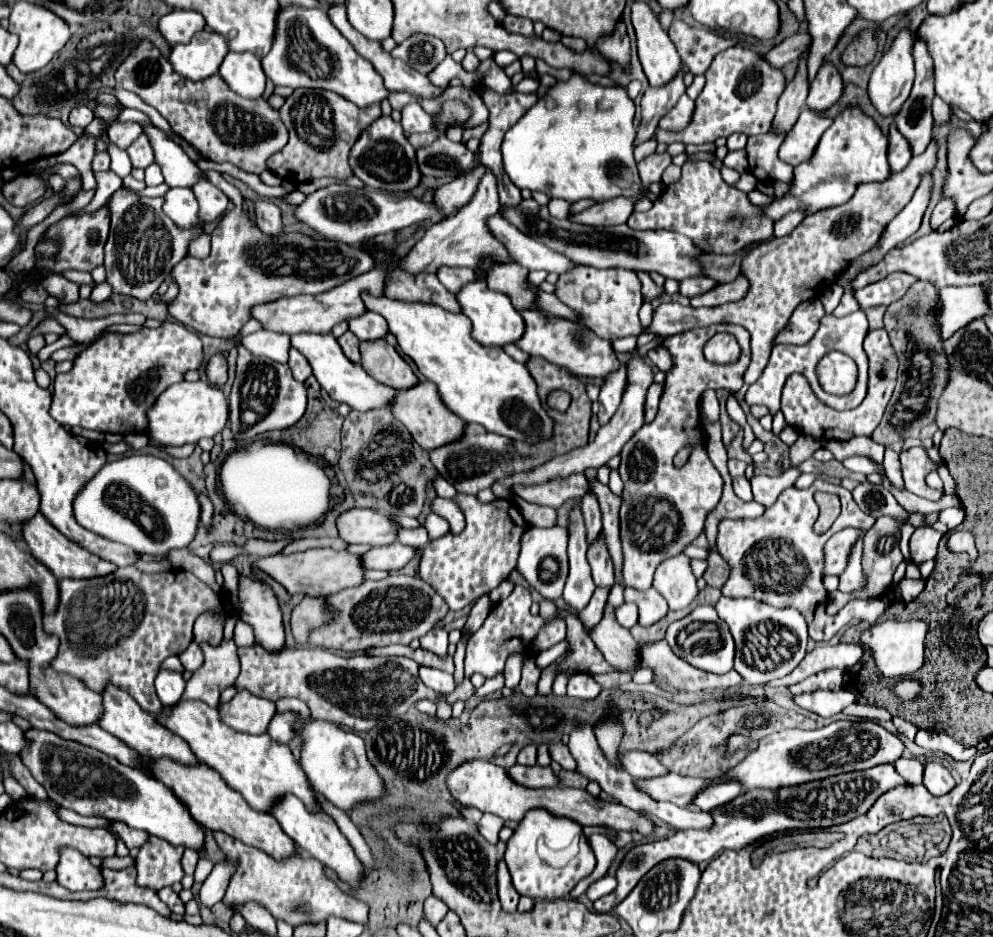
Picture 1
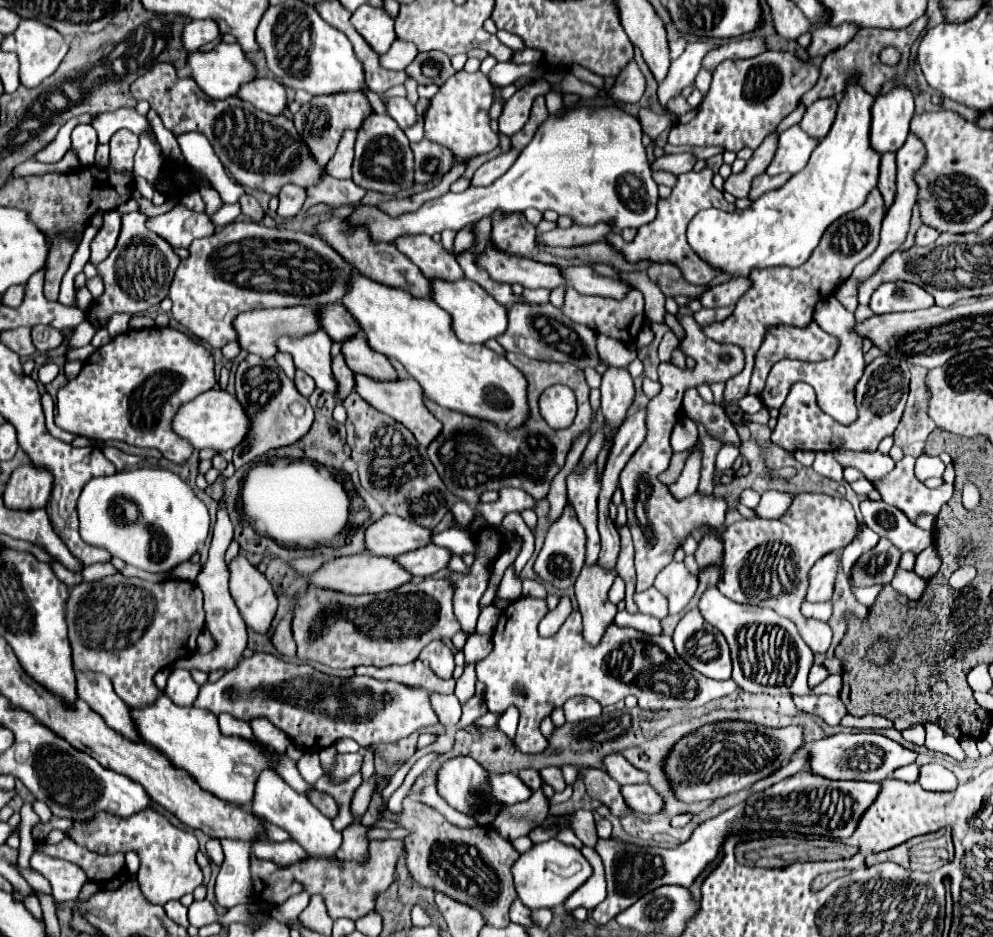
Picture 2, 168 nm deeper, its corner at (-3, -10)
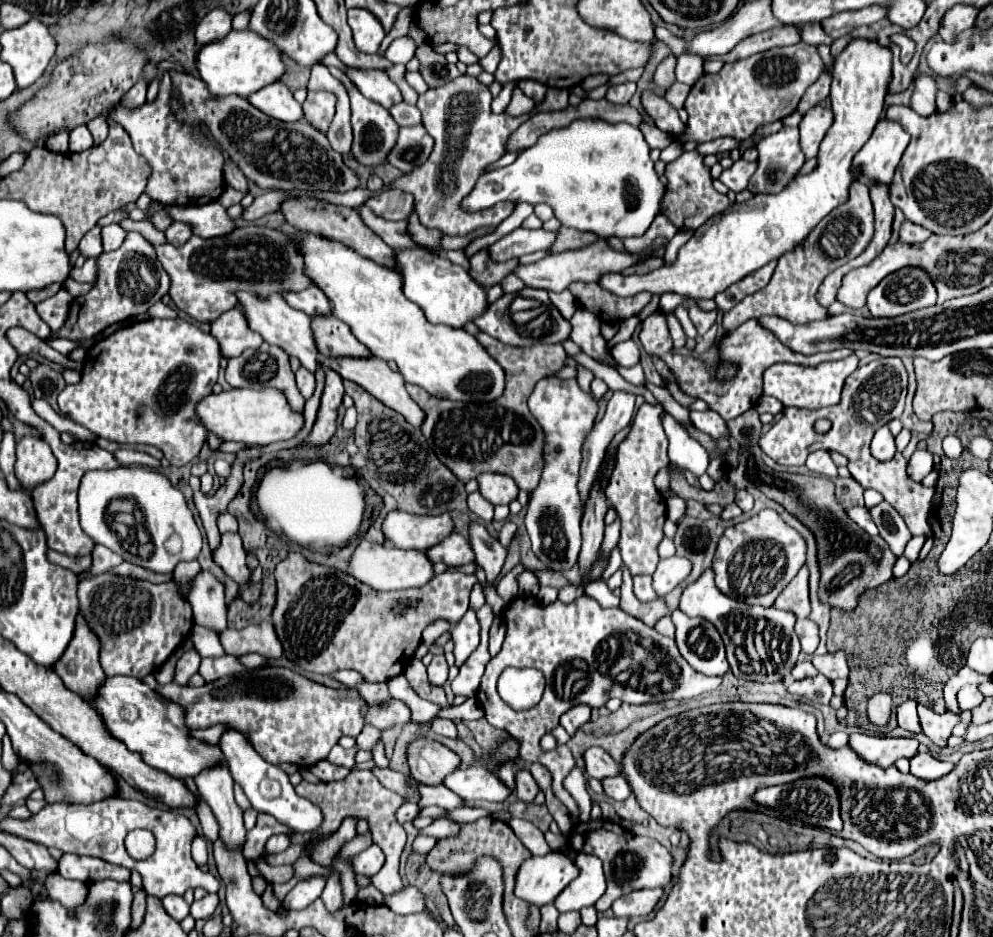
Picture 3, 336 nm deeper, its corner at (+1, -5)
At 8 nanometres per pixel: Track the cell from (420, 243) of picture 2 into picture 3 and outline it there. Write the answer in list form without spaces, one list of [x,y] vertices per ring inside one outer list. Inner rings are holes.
[[[360,207],[360,217],[392,249],[422,247],[422,245],[416,245],[412,241],[410,233],[408,233],[408,223],[406,221],[386,221],[382,217],[376,217],[368,207]]]

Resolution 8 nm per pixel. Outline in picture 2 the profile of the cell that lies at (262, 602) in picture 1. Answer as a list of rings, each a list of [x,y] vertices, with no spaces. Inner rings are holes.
[[[238,554],[230,566],[230,592],[246,622],[256,632],[266,632],[276,614],[276,594],[258,568],[254,568],[246,556]]]

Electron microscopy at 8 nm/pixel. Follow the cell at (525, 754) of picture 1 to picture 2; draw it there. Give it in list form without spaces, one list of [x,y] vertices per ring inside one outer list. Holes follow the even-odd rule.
[[[528,768],[528,770],[520,770],[520,772],[518,772],[518,778],[520,778],[532,792],[536,792],[536,790],[542,786],[542,778],[540,778],[540,774],[538,774],[536,770],[532,770],[532,768]]]

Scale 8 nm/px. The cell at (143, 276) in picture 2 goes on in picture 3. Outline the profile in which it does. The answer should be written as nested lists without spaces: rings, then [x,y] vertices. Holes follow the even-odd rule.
[[[130,231],[116,251],[102,253],[96,259],[96,269],[96,287],[84,297],[76,297],[72,301],[64,327],[58,333],[52,333],[52,337],[68,337],[74,341],[96,337],[100,331],[104,331],[104,327],[112,323],[146,313],[170,289],[170,277],[160,265],[154,245],[136,231]]]

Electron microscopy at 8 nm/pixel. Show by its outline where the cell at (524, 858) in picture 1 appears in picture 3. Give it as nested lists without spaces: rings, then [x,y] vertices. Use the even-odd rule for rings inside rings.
[[[550,851],[544,857],[532,855],[518,869],[514,893],[526,903],[542,907],[552,903],[578,873],[576,863],[562,851]]]

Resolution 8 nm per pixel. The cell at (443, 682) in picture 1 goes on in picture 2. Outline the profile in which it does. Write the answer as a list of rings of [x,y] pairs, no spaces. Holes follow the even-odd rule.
[[[430,694],[430,702],[432,702],[432,710],[436,712],[442,726],[452,728],[452,726],[458,724],[462,712],[460,712],[460,702],[454,694],[450,694],[450,696]]]

